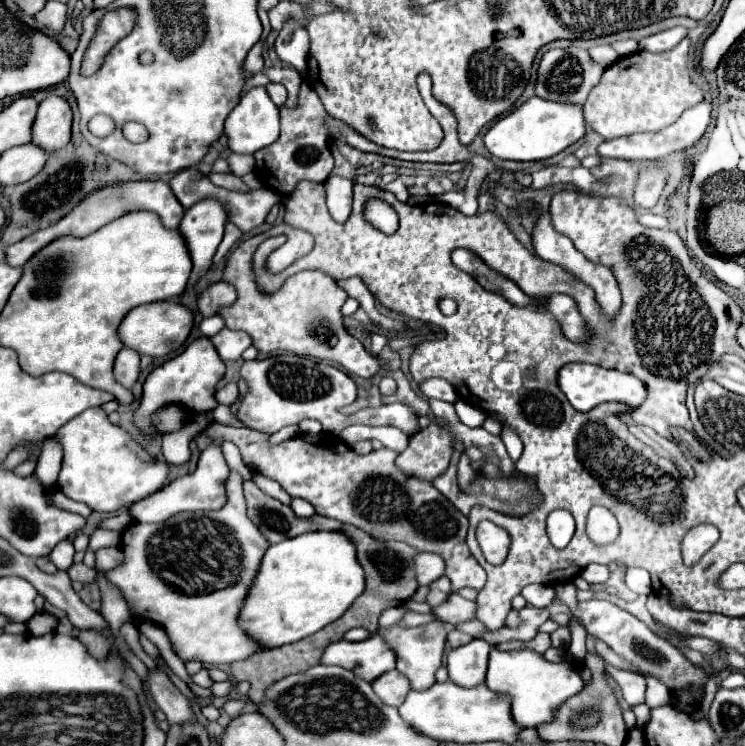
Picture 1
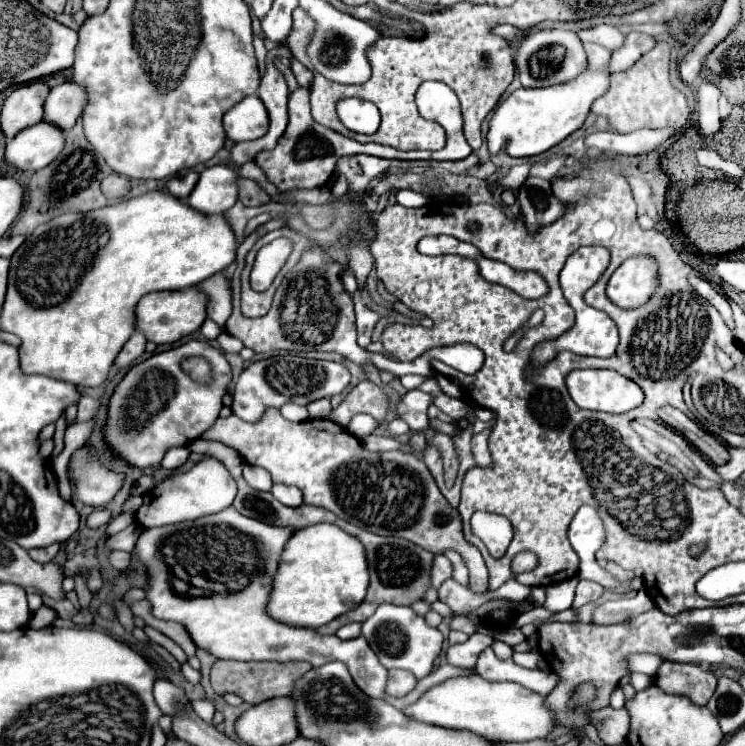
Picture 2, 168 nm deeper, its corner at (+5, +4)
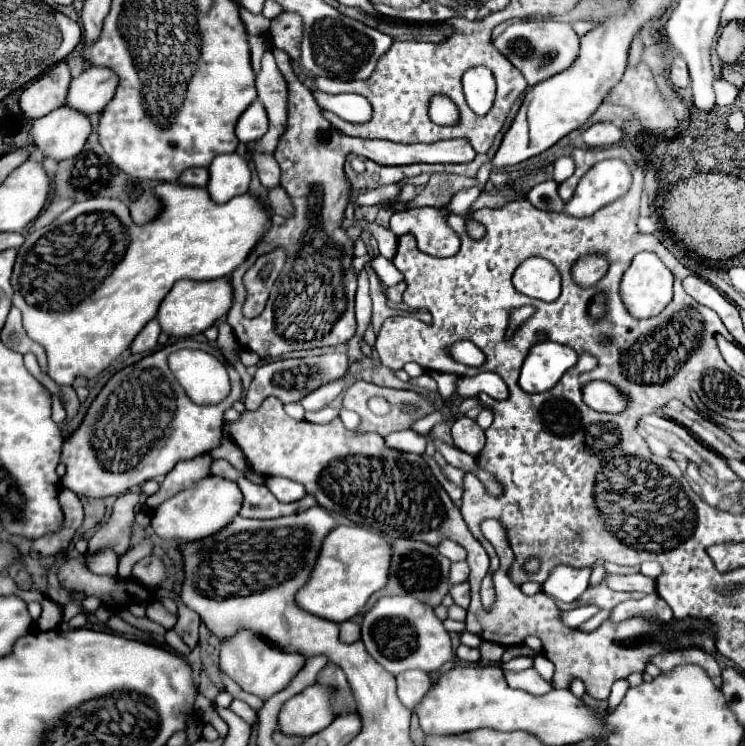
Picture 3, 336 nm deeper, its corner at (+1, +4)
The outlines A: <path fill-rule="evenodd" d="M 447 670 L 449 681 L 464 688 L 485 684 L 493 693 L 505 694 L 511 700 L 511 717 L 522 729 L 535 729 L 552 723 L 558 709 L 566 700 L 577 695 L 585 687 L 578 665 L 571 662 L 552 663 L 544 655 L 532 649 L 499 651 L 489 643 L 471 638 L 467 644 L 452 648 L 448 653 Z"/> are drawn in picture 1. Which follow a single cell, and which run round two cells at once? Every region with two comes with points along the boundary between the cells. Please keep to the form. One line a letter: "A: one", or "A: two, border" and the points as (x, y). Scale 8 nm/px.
A: two, border (492, 647), (486, 664), (485, 683)

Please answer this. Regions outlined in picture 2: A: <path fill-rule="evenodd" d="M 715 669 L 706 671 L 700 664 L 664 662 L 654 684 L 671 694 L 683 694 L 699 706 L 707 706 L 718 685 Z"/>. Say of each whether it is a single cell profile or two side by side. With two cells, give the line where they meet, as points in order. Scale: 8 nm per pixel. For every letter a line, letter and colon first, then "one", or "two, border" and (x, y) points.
A: one

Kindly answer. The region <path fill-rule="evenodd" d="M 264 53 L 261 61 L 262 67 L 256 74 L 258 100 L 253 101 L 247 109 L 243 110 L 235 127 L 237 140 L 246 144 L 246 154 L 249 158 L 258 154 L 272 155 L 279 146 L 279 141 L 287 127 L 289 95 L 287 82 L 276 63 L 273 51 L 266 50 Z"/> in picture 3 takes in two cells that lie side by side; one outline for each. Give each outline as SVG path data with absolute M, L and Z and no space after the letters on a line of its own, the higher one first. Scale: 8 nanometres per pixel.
M266 50L261 61L261 69L256 74L258 100L267 112L268 130L259 140L246 144L247 157L264 154L272 155L287 127L287 102L289 90L287 82L276 63L272 50Z
M259 100L251 105L240 115L235 127L235 135L240 143L247 144L250 141L259 140L268 130L267 112Z

